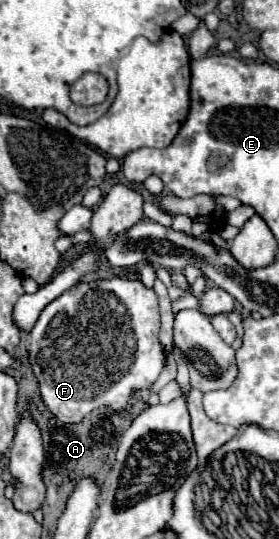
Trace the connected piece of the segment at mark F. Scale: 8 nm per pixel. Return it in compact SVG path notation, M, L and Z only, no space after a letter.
M114 276L106 280L94 280L88 284L78 282L42 310L36 326L30 332L30 342L36 350L36 356L30 356L30 368L38 378L44 404L56 414L56 418L68 424L80 422L84 416L98 408L110 408L114 412L126 410L130 396L136 390L148 388L166 366L166 354L164 346L158 340L158 334L158 296L152 288L146 288L140 278L128 280Z

